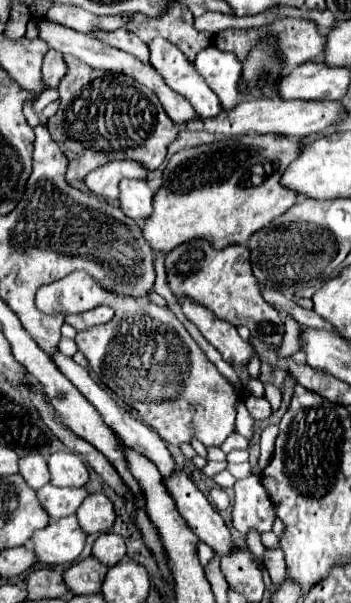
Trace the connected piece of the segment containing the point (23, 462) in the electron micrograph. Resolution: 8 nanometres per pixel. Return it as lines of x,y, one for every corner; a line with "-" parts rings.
36,454
22,456
18,468
20,468
20,476
34,490
38,490
40,486
50,482
50,474
48,474
48,466
46,466
46,458
44,456
36,456

